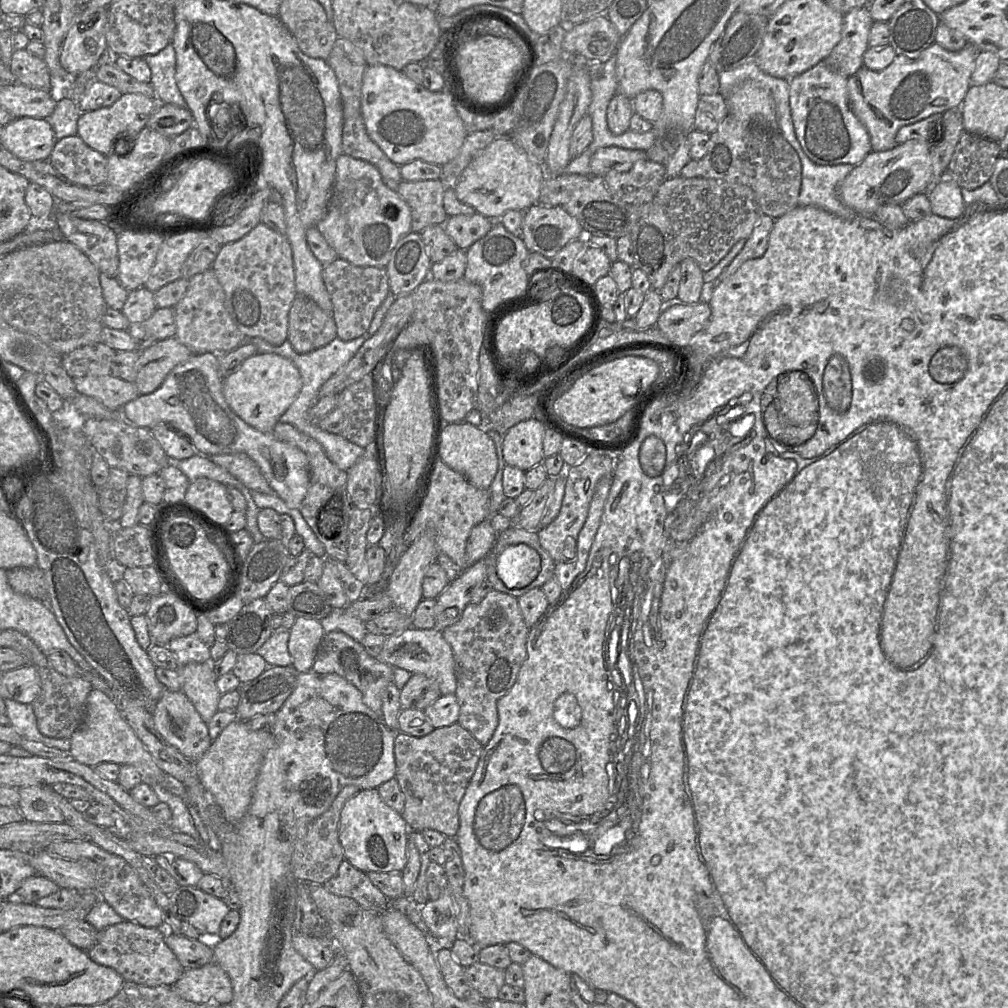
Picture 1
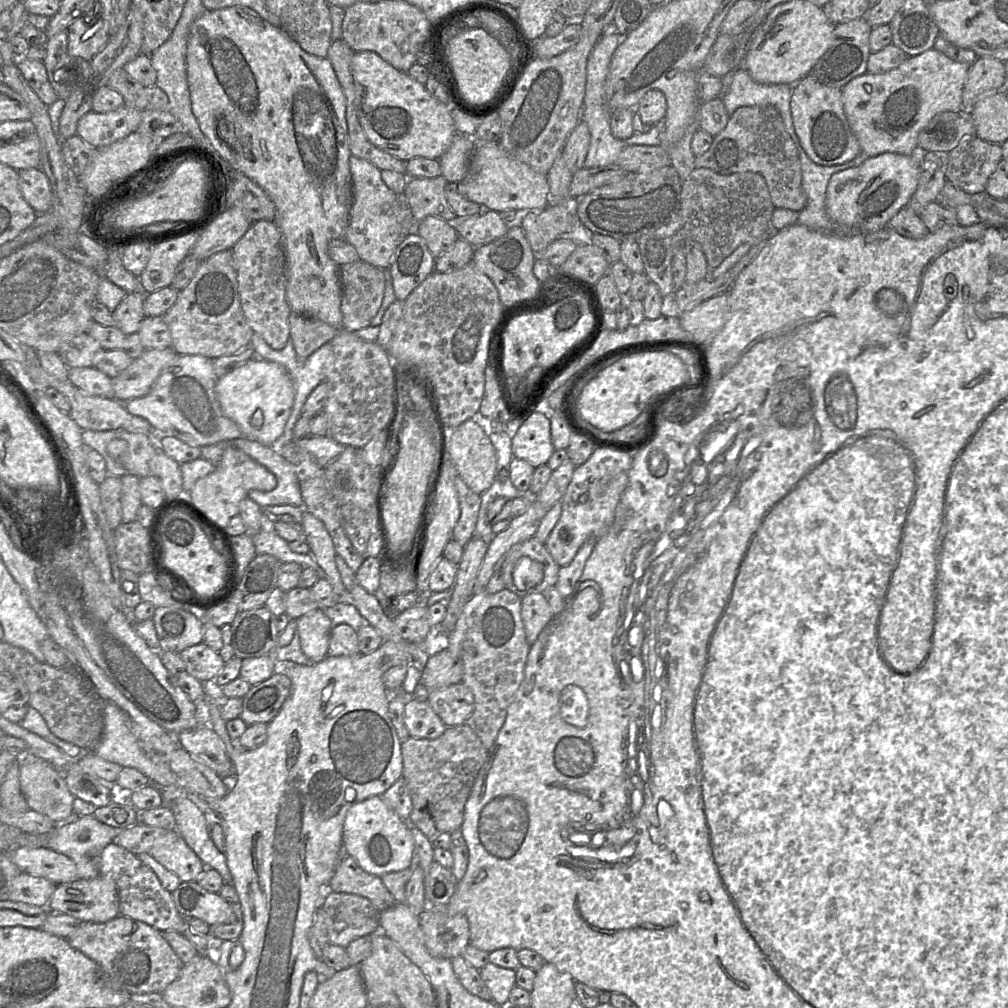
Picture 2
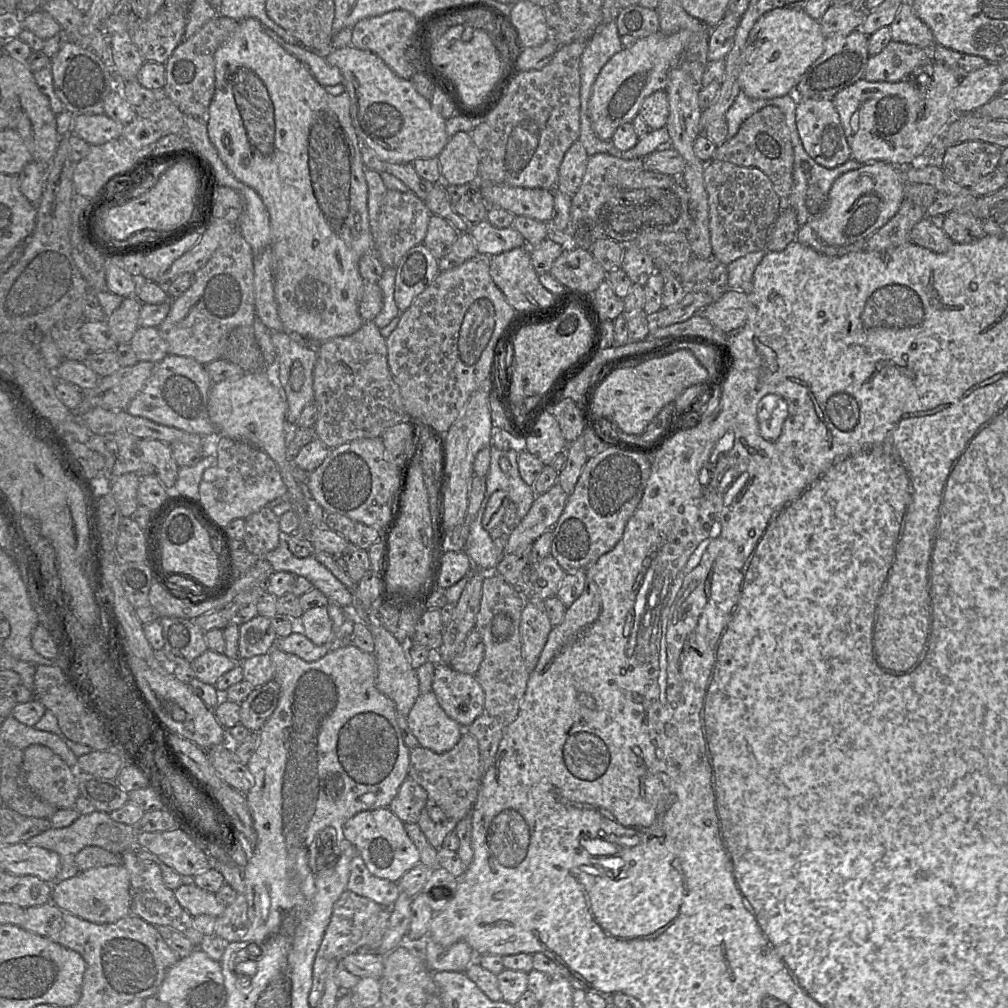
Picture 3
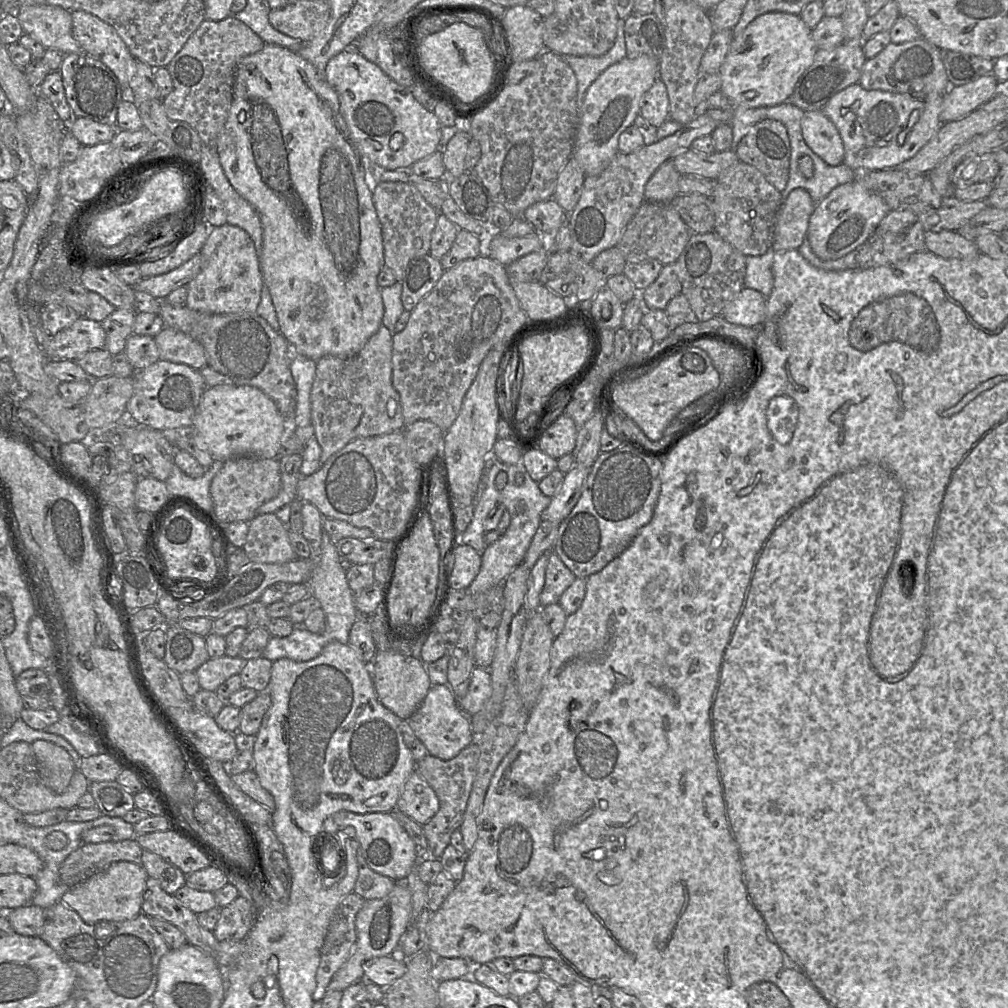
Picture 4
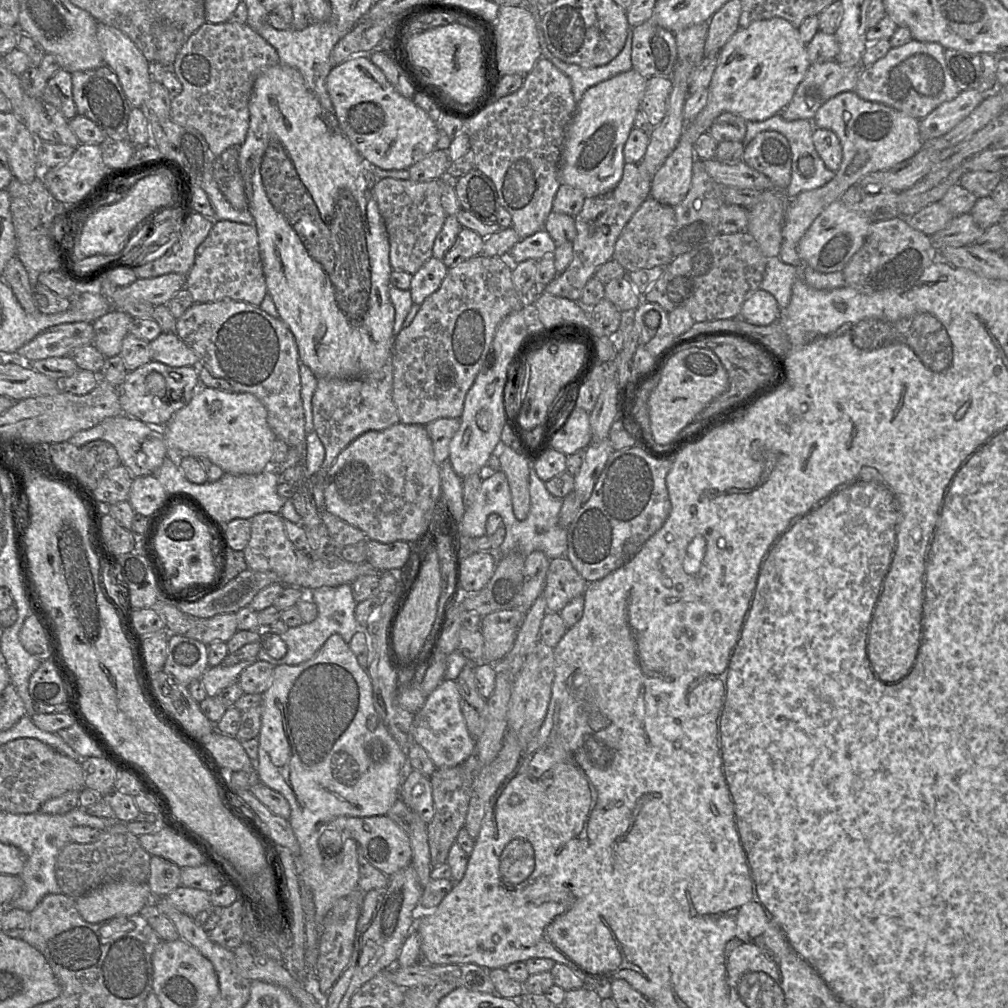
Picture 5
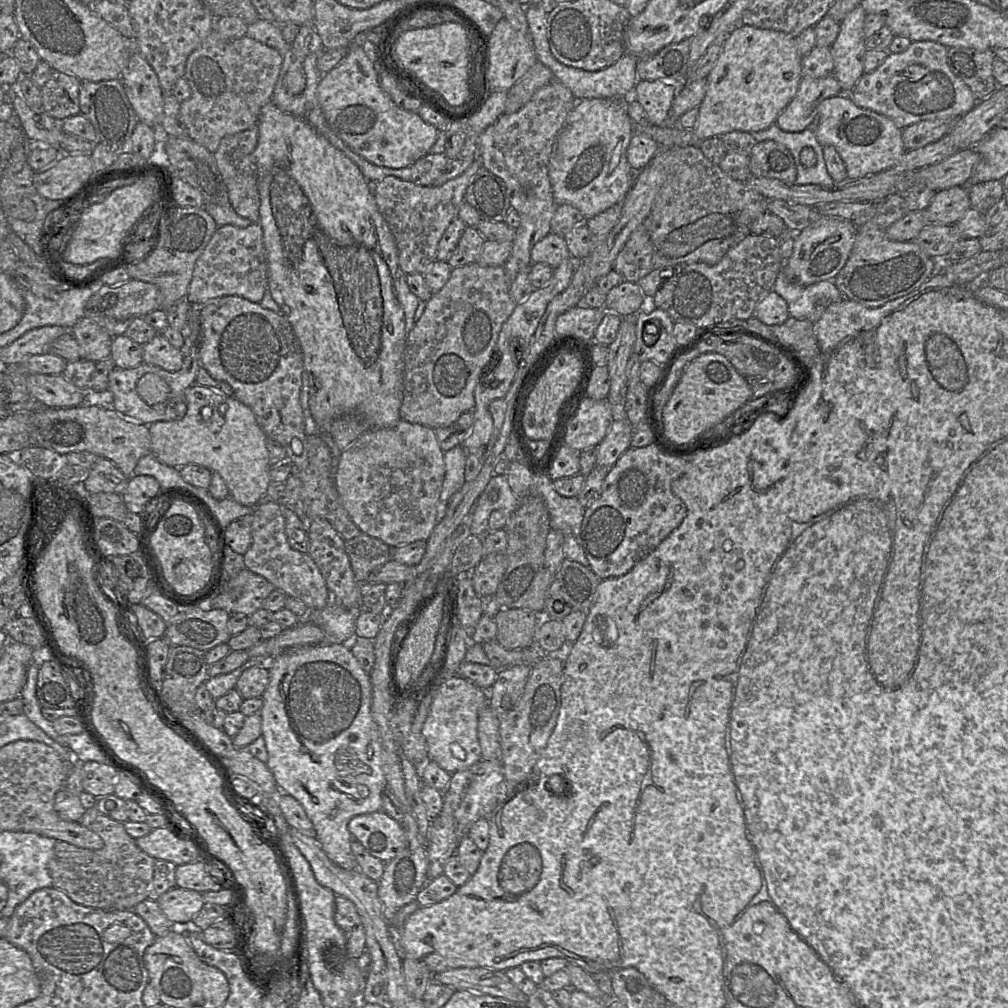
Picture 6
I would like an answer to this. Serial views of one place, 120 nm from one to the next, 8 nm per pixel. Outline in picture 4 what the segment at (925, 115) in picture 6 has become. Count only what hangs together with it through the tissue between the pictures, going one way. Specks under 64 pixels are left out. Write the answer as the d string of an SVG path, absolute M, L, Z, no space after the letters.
M924 38L901 44L890 42L875 57L866 59L858 83L866 90L908 93L918 99L931 93L946 94L950 88L940 50Z

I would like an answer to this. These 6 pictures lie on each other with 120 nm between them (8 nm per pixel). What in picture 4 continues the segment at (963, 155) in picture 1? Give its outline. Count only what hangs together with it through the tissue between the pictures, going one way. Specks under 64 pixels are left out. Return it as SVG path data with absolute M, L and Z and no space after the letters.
M993 152L971 156L957 165L951 183L955 188L965 188L979 182L993 182L999 169Z

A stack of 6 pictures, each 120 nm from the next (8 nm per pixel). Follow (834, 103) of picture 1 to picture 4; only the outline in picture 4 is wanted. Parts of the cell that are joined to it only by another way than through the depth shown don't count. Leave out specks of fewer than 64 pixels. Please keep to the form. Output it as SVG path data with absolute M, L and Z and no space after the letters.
M821 110L804 112L801 130L807 146L826 164L837 166L844 161L845 150L839 131Z

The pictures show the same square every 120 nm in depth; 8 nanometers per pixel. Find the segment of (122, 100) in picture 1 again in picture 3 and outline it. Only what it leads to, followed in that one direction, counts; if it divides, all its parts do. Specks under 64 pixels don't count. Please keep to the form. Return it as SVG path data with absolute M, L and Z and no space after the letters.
M106 114L75 116L73 134L89 145L102 145L121 137L125 125Z

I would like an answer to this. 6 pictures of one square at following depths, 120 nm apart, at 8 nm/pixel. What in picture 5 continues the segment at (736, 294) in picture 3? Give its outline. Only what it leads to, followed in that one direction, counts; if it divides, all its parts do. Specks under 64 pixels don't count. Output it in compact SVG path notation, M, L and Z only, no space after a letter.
M758 289L742 304L739 317L755 326L767 326L776 322L780 313L775 297Z

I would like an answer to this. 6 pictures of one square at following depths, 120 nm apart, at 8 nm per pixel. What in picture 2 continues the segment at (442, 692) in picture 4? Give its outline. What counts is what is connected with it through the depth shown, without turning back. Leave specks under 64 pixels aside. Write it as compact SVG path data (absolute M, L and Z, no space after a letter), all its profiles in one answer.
M411 699L405 705L404 723L410 737L417 739L436 739L447 728L428 701L415 699Z

